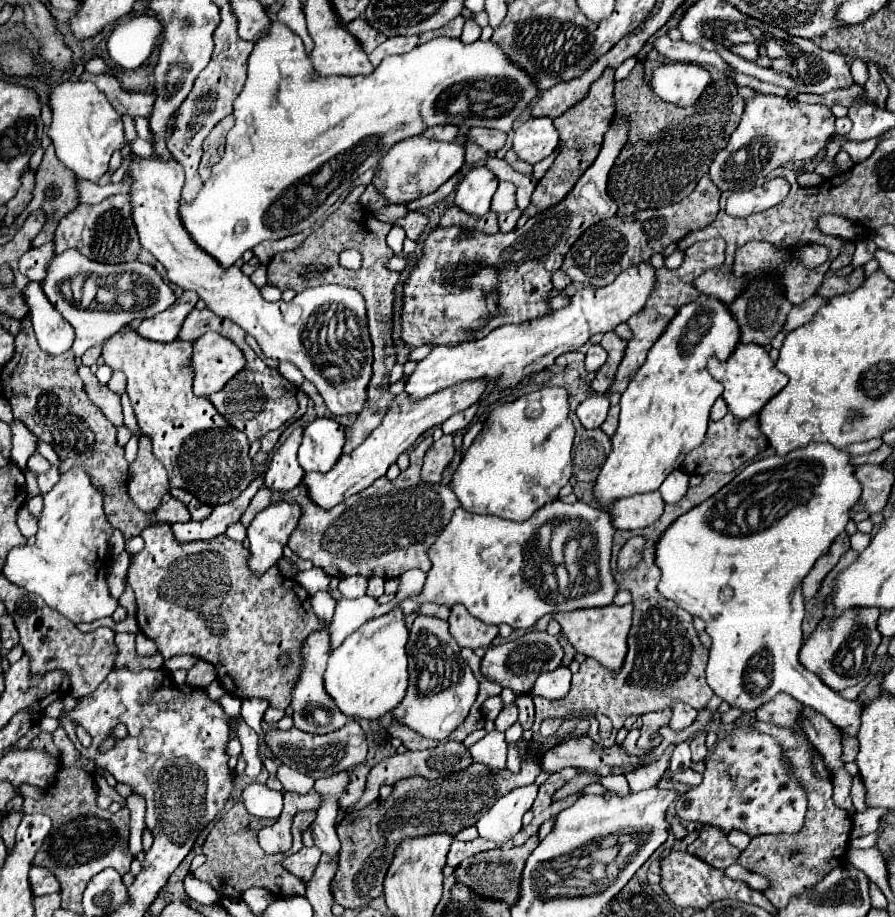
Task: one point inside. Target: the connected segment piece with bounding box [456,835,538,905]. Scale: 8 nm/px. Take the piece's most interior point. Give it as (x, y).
(496, 874)

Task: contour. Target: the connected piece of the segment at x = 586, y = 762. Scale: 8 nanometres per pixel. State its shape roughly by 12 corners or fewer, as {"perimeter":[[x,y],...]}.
{"perimeter":[[588,735],[540,753],[544,773],[564,767],[638,767],[618,745],[600,747]]}

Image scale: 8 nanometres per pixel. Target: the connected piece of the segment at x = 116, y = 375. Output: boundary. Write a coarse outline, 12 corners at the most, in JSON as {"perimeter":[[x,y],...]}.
{"perimeter":[[114,371],[107,385],[122,395],[126,391],[126,376]]}

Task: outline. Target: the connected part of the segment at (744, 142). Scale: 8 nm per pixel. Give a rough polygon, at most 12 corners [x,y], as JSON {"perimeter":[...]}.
{"perimeter":[[746,101],[712,161],[720,191],[812,159],[834,133],[826,105]]}

